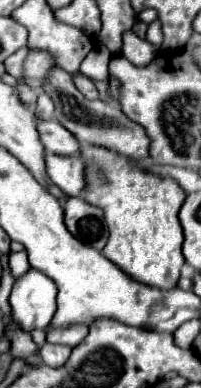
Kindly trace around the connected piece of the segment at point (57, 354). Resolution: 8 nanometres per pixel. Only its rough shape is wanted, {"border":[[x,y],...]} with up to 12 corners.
{"border":[[47,343],[41,347],[41,359],[59,367],[69,359],[69,345]]}

